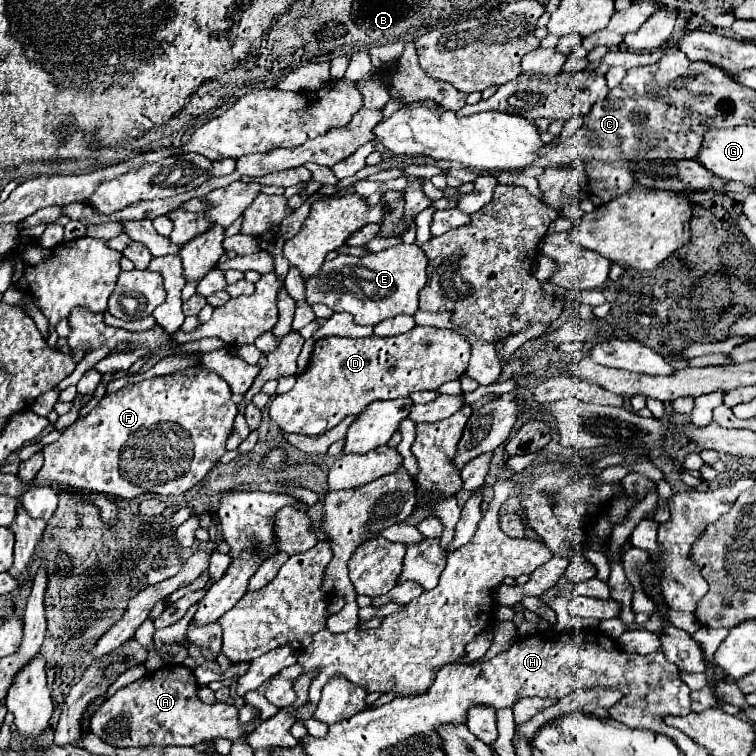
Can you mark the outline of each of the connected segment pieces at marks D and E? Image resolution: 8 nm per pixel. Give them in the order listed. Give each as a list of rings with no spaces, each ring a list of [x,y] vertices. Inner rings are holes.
[[[414,327],[396,337],[324,337],[314,343],[310,365],[284,395],[274,395],[270,417],[286,433],[322,435],[344,417],[362,413],[372,401],[408,397],[414,391],[438,389],[446,381],[458,379],[470,361],[468,339],[452,329]]]
[[[396,245],[366,257],[338,255],[326,261],[320,275],[306,281],[306,299],[310,305],[324,303],[334,311],[346,311],[358,325],[378,325],[396,315],[414,315],[418,311],[418,293],[426,285],[428,259],[416,245]]]

